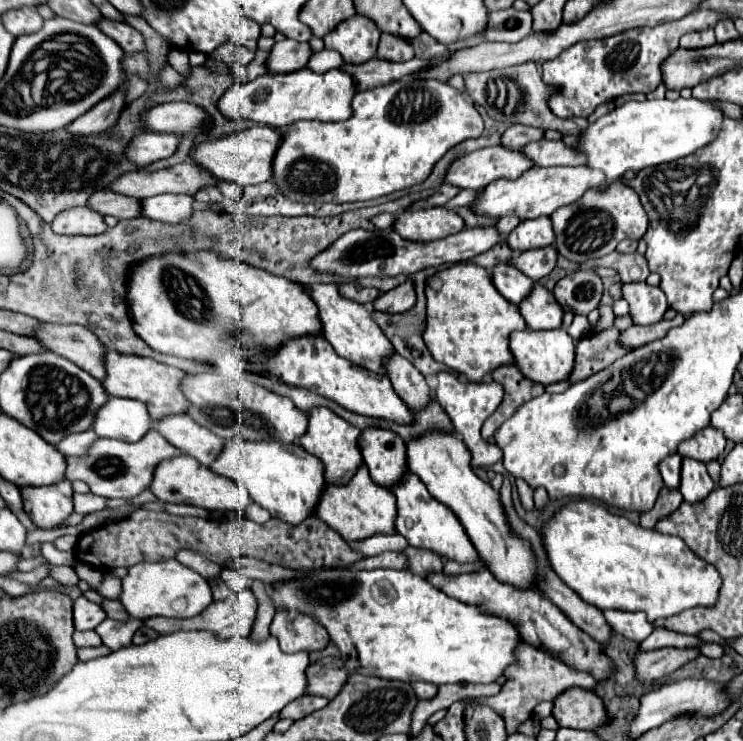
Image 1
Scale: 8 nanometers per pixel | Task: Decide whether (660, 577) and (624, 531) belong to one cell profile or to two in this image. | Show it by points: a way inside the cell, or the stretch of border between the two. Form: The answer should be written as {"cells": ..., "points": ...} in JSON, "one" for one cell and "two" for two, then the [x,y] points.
{"cells":"one","points":[[659,581],[652,574],[615,546],[621,538]]}

